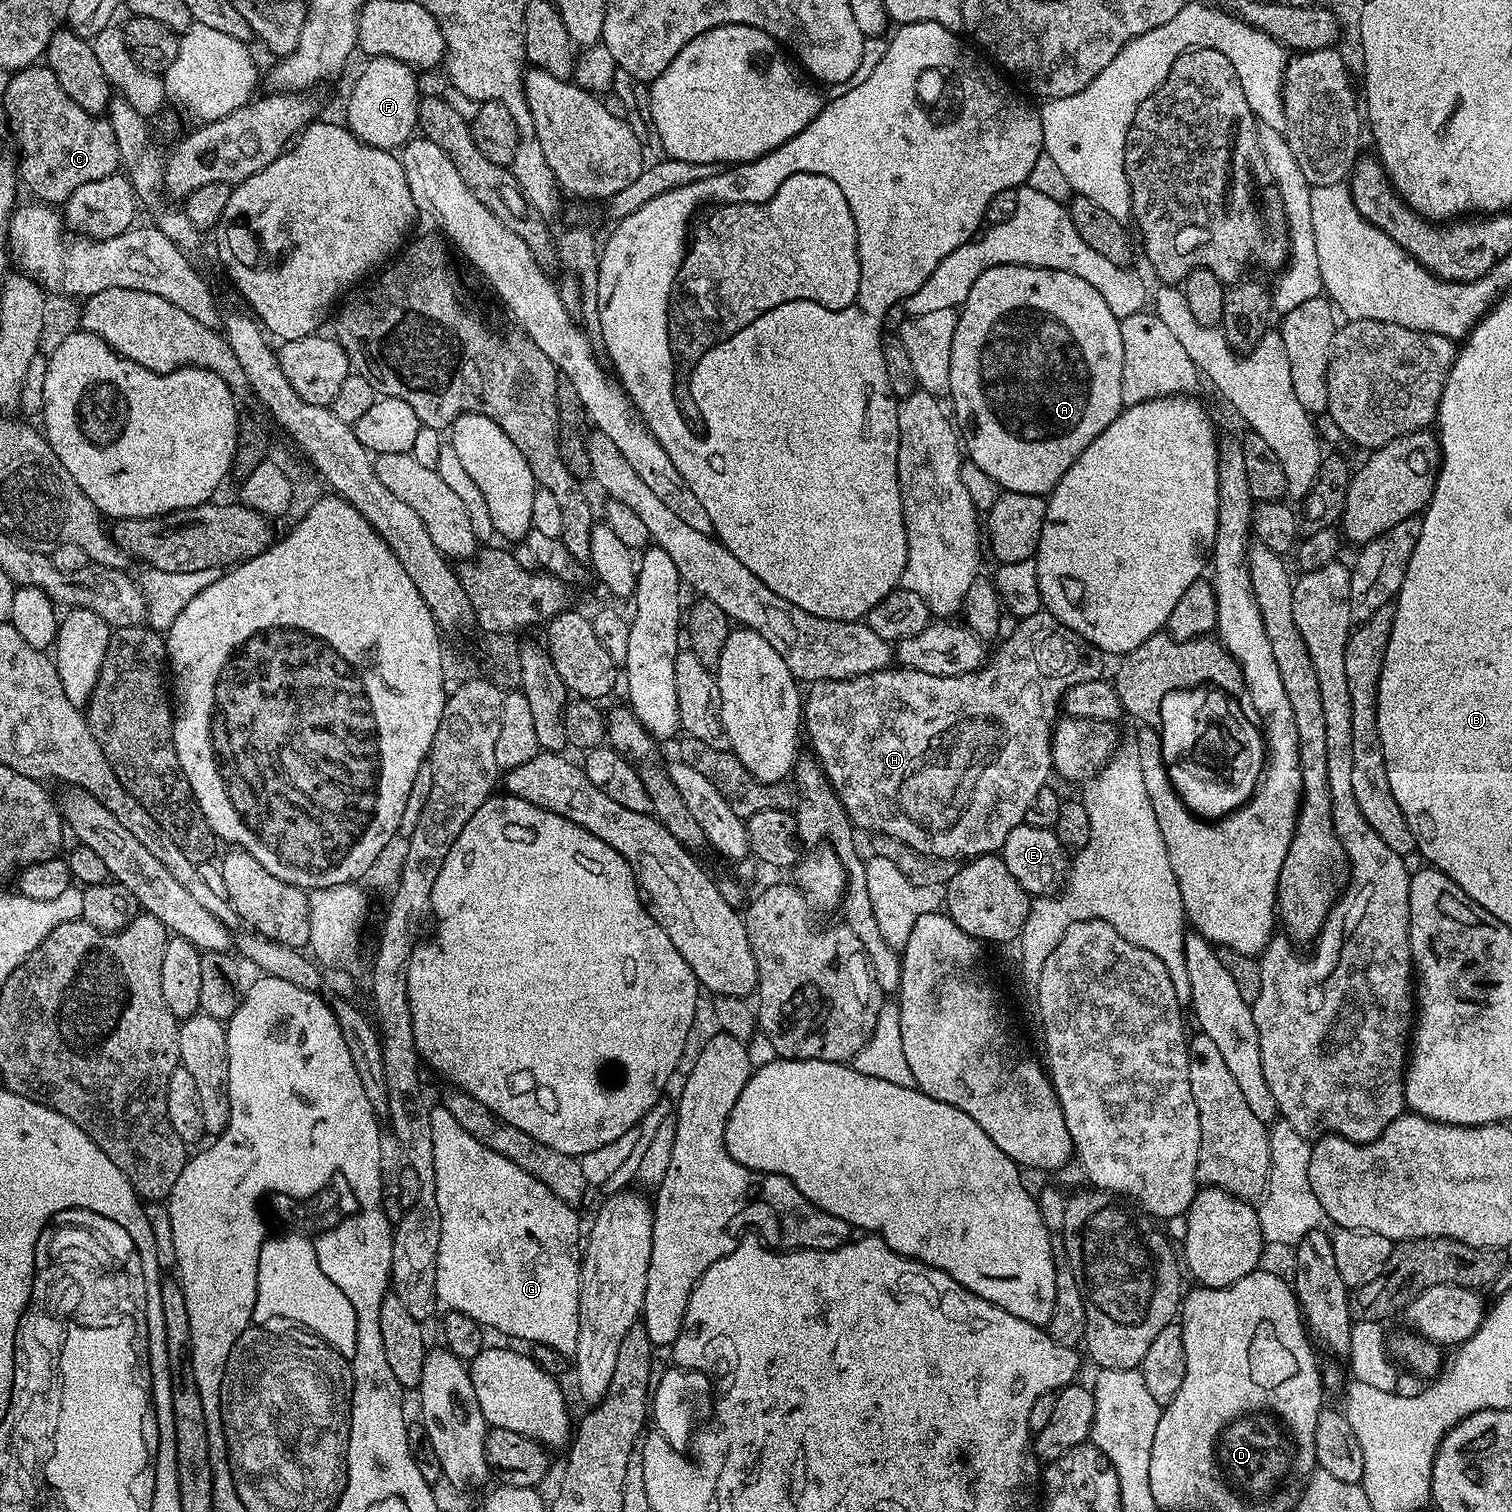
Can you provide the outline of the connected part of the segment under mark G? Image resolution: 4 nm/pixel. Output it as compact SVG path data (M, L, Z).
M443 1106L431 1109L434 1137L434 1167L438 1207L441 1210L441 1237L437 1252L437 1298L439 1307L474 1318L485 1329L505 1332L528 1340L529 1345L545 1344L572 1358L578 1346L580 1305L580 1262L582 1228L571 1203L558 1198L522 1166L494 1154L478 1138L462 1130Z

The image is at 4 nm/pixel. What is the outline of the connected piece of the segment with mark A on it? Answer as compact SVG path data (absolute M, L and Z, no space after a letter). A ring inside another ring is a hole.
M999 264L990 270L986 270L982 274L982 278L978 278L978 282L974 282L974 286L970 286L970 294L966 294L966 302L961 304L958 309L958 326L954 330L954 346L950 350L950 401L952 400L951 411L960 415L960 420L964 423L964 432L962 428L962 444L966 449L966 456L971 463L978 466L978 470L986 470L986 474L990 474L990 478L994 478L994 482L1001 490L1006 492L1017 492L1018 494L1034 494L1035 496L1044 496L1052 491L1062 478L1062 474L1066 474L1066 470L1070 470L1070 466L1074 466L1074 462L1078 458L1078 454L1082 454L1082 450L1086 450L1086 446L1090 446L1090 442L1094 442L1094 438L1098 438L1098 434L1102 434L1102 430L1106 430L1106 426L1110 426L1110 422L1114 422L1114 418L1118 418L1118 414L1125 407L1122 402L1122 330L1120 329L1120 320L1110 312L1106 301L1098 294L1098 290L1094 290L1094 286L1090 286L1090 282L1086 282L1082 278L1078 278L1078 274L1070 274L1062 270L1050 270L1049 268L1031 268L1030 266L1018 266L1017 264Z

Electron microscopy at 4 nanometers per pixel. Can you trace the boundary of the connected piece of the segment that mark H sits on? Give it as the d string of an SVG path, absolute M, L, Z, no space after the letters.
M1041 610L1017 619L1015 623L1016 629L1001 642L1000 649L996 653L992 652L987 663L974 672L954 677L934 677L932 674L920 673L916 669L889 666L880 672L862 674L849 680L818 680L809 687L812 688L809 692L807 689L806 699L802 704L802 728L806 733L807 743L808 740L812 743L811 751L828 776L833 791L839 795L840 803L848 811L849 820L857 829L869 828L869 833L882 835L896 832L894 838L900 839L902 836L916 836L920 828L928 828L928 832L932 832L932 828L944 828L944 824L952 824L952 816L956 816L955 811L959 804L960 790L969 789L971 784L975 783L976 775L979 775L979 763L982 762L984 755L987 755L988 747L992 744L992 728L988 728L988 720L984 720L984 712L988 712L988 708L976 708L976 692L984 692L984 688L992 692L992 680L996 680L1000 672L1004 672L1004 676L1008 676L1008 672L1012 672L1012 676L1068 676L1068 680L1078 680L1080 683L1099 680L1105 675L1105 653L1090 642L1086 642L1086 638L1074 634L1074 630L1070 630L1062 622L1058 622L1058 618L1054 618L1051 612Z

